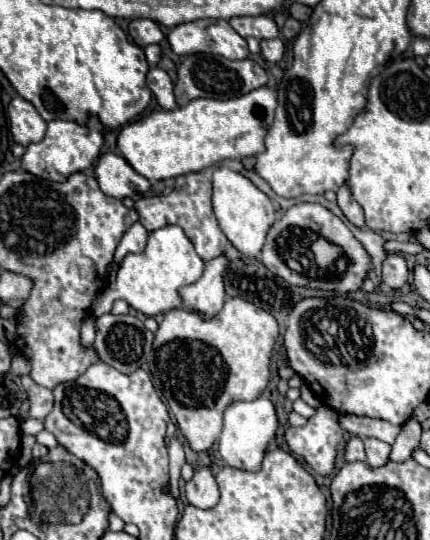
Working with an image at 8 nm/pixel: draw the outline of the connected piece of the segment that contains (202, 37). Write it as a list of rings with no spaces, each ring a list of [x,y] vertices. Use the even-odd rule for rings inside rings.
[[[214,18],[186,22],[174,26],[168,42],[176,54],[220,54],[224,58],[248,58],[250,50],[246,40],[226,22]]]

